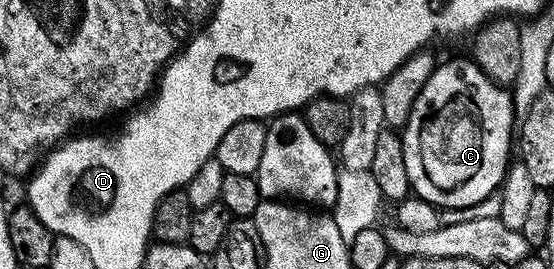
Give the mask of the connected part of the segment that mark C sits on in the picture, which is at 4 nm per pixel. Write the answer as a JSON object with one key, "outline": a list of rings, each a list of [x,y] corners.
{"outline":[[[473,59],[435,64],[434,73],[424,83],[424,91],[420,91],[401,134],[413,196],[442,209],[467,209],[495,196],[512,164],[510,145],[512,149],[516,141],[516,114],[511,90],[484,75]]]}

